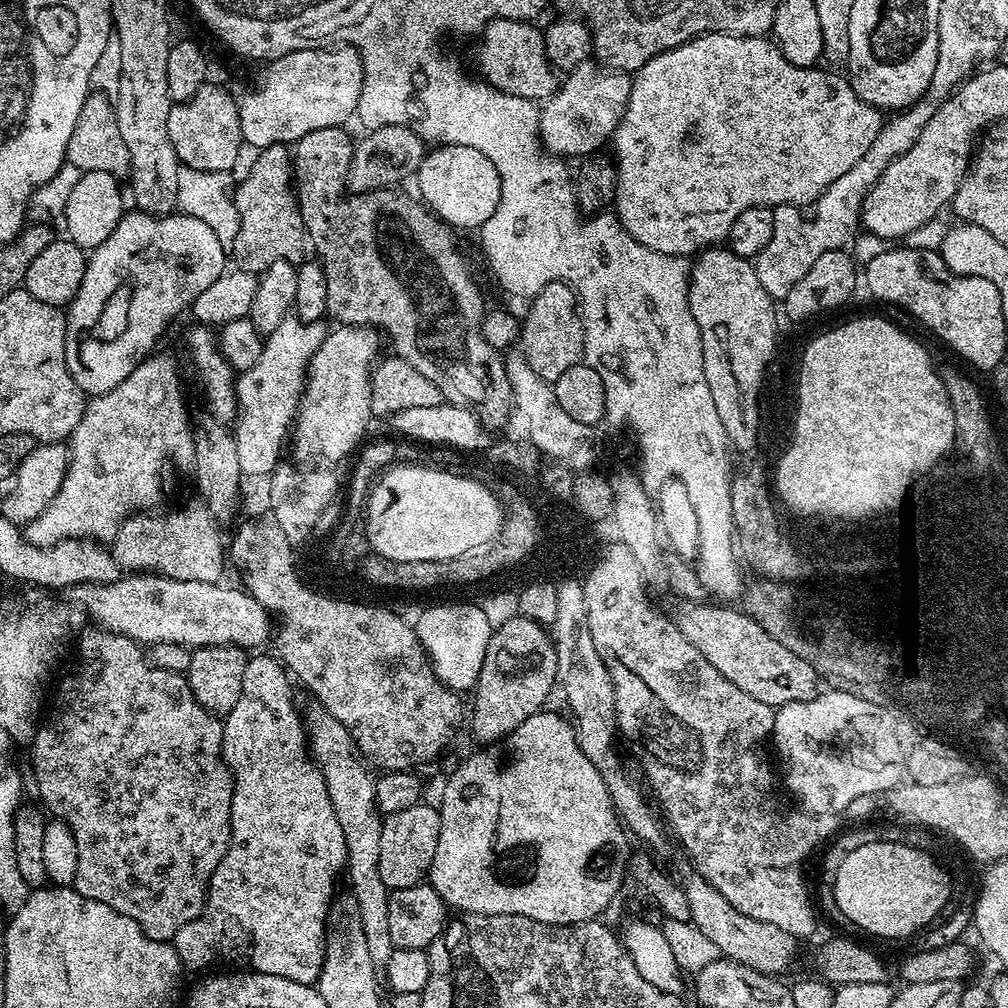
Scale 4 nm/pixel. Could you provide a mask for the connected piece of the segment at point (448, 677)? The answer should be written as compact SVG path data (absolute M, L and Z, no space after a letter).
M475 603L436 604L421 614L420 621L415 621L414 627L437 678L461 694L474 689L494 633L494 627L482 608Z

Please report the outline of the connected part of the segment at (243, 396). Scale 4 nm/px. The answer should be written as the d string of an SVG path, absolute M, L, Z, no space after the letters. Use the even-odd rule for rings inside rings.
M295 314L285 316L273 332L267 333L264 349L256 365L239 373L236 382L238 415L234 420L234 435L238 466L245 477L271 477L277 464L281 463L280 447L284 444L284 431L287 428L289 431L298 415L308 363L314 358L326 335L323 326L323 323L302 320Z

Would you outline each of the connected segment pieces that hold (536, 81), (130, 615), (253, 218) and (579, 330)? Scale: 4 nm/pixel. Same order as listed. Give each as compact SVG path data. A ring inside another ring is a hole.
M499 18L485 25L482 29L484 41L480 44L481 73L479 72L479 75L500 92L511 96L521 96L533 102L541 102L540 100L548 100L552 95L553 99L557 95L558 87L556 88L555 76L557 73L554 71L548 58L548 52L544 48L544 33L539 27L536 29L534 25L535 23L523 20L501 20Z
M130 574L110 583L73 585L70 595L84 606L92 616L93 623L108 632L120 633L146 646L164 642L198 649L206 645L237 644L245 650L251 650L262 645L270 634L269 611L262 607L250 592L239 587L236 589L222 585L218 582L170 579L155 574Z
M272 144L268 148L259 149L255 155L248 173L241 178L234 194L240 219L240 232L235 243L241 245L240 252L245 256L245 266L252 274L259 274L275 260L297 259L302 228L298 223L294 169L289 149L283 144Z
M567 282L547 284L531 300L528 313L522 316L522 354L538 378L551 382L570 370L570 366L583 361L584 319L580 316L578 297Z

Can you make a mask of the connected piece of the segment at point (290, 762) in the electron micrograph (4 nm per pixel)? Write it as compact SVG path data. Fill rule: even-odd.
M275 655L272 656L256 656L247 661L244 665L244 673L242 674L242 694L238 698L238 702L234 702L234 710L230 710L228 715L223 717L222 723L224 726L224 733L222 734L222 742L220 743L220 755L224 757L224 763L228 765L228 771L232 774L232 837L228 843L228 849L226 854L222 858L222 862L214 870L212 875L212 881L208 884L208 898L204 902L204 909L201 910L200 916L194 918L190 922L186 922L186 926L182 926L182 930L178 930L174 941L174 947L176 953L180 956L181 965L185 969L188 968L208 968L211 964L216 964L220 959L228 960L241 960L242 963L248 964L247 966L251 971L261 972L262 974L270 974L271 976L277 976L278 978L290 978L294 982L299 984L311 984L315 985L320 979L320 968L324 965L324 945L326 943L326 927L324 923L328 920L328 907L332 904L332 891L336 888L336 875L341 875L342 869L346 864L346 857L344 855L344 839L342 838L342 826L338 826L338 818L334 814L334 806L330 802L330 798L326 794L326 786L324 785L324 779L320 773L320 769L316 767L312 762L312 757L309 753L308 746L306 743L306 733L304 731L304 721L301 713L296 712L296 704L292 701L292 688L288 685L290 681L289 673L286 671L283 664L280 663L279 659Z

